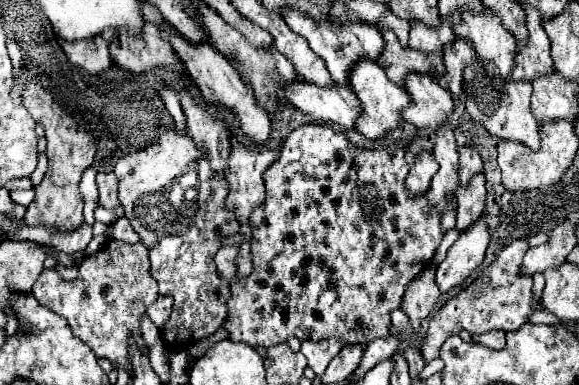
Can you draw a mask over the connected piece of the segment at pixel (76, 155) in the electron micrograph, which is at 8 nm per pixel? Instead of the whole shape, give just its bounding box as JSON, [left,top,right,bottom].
[23,66,97,232]

